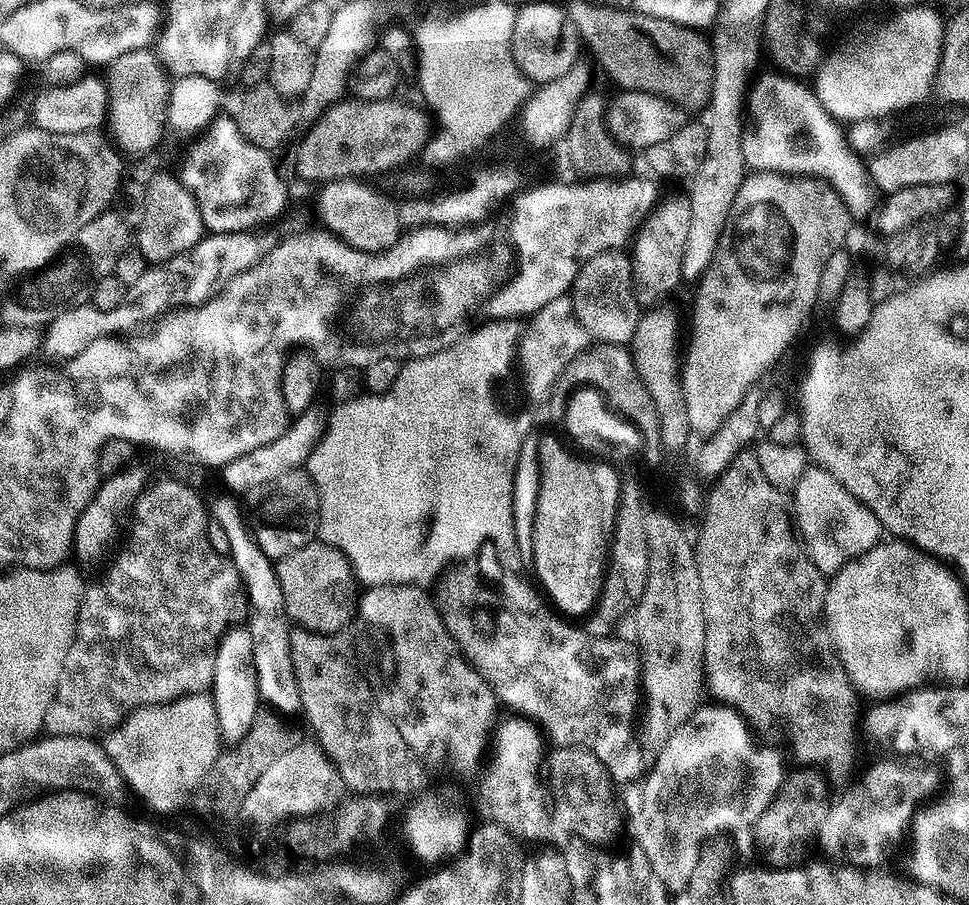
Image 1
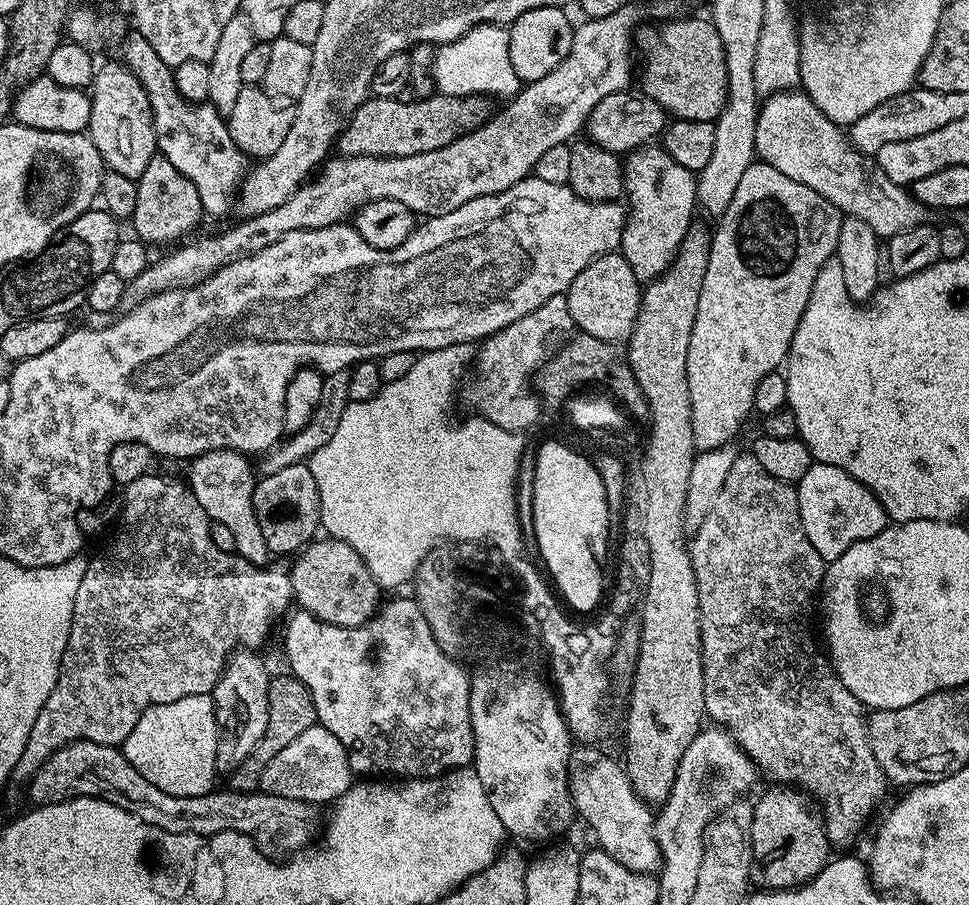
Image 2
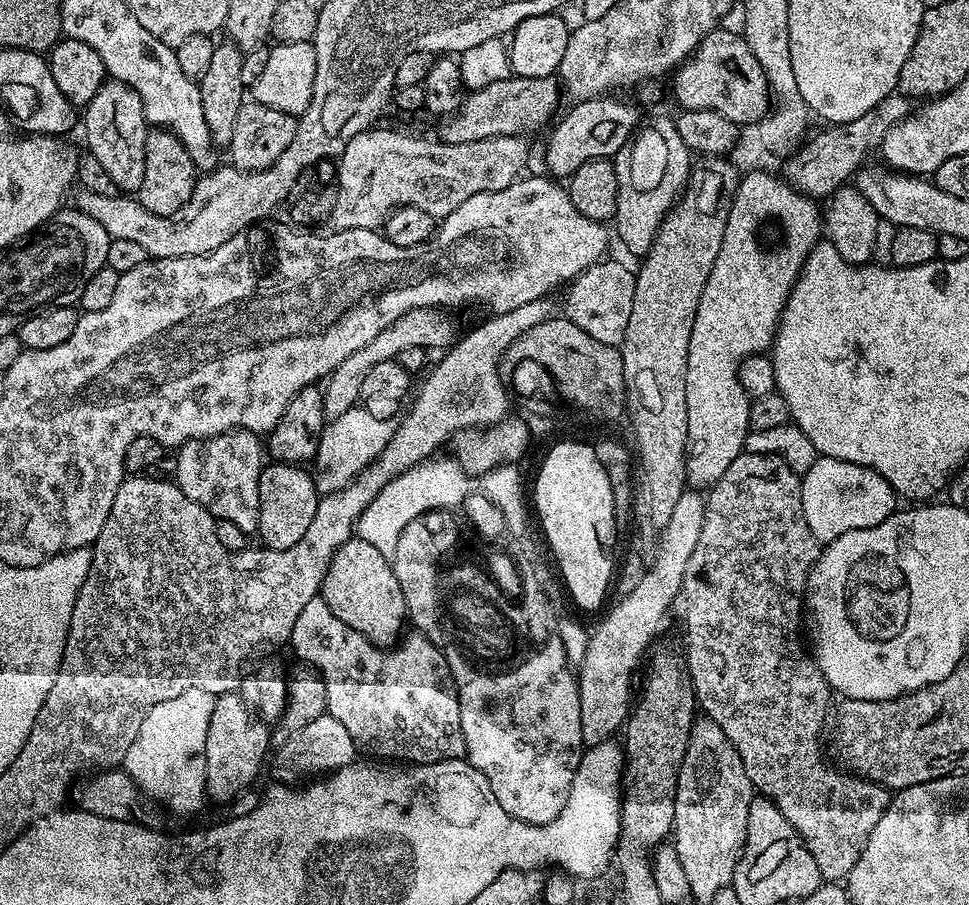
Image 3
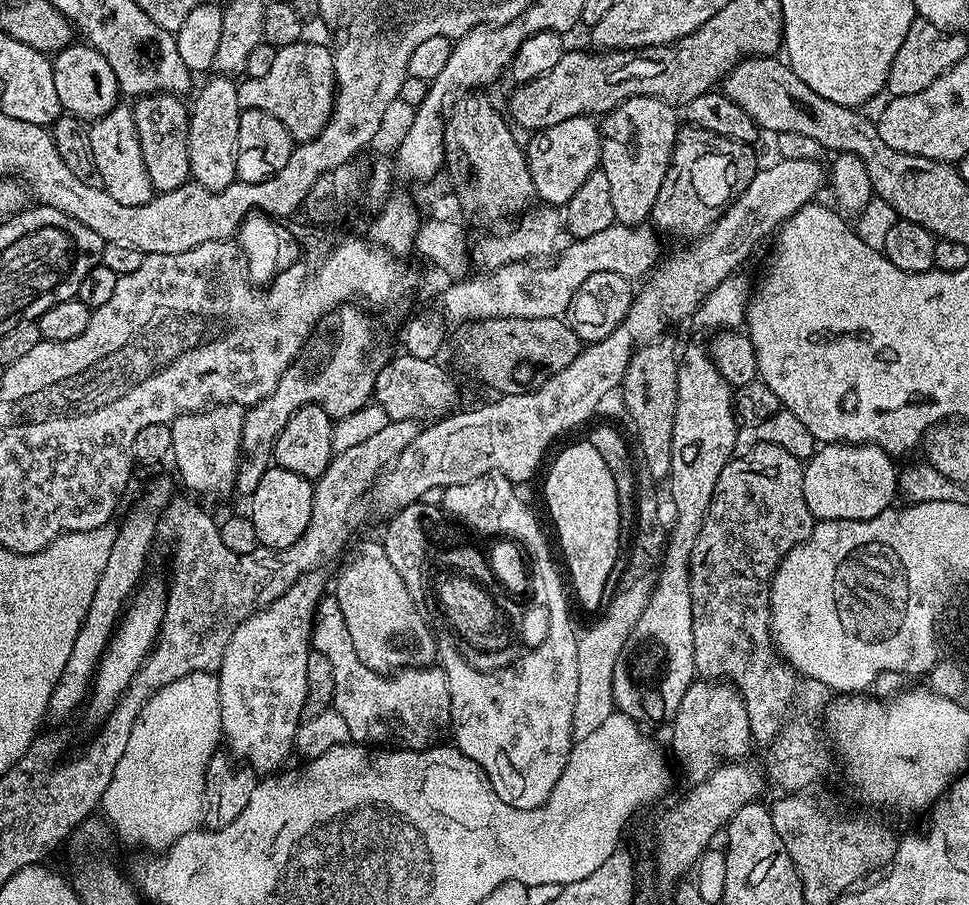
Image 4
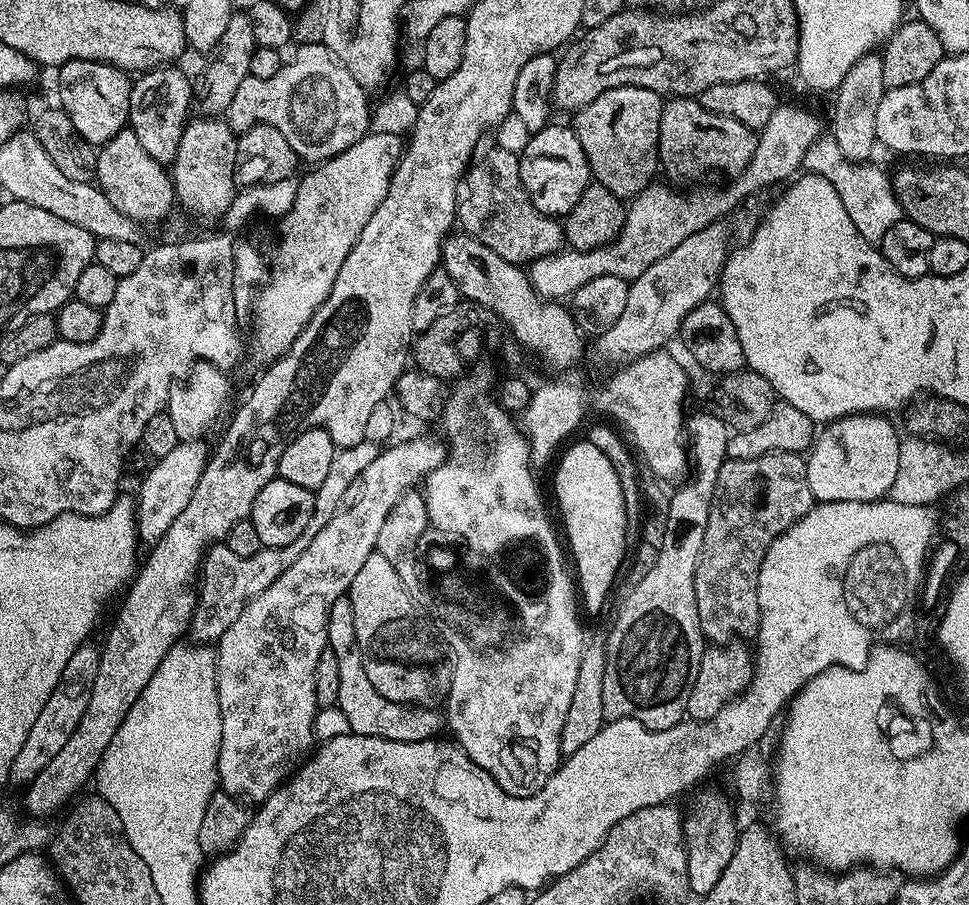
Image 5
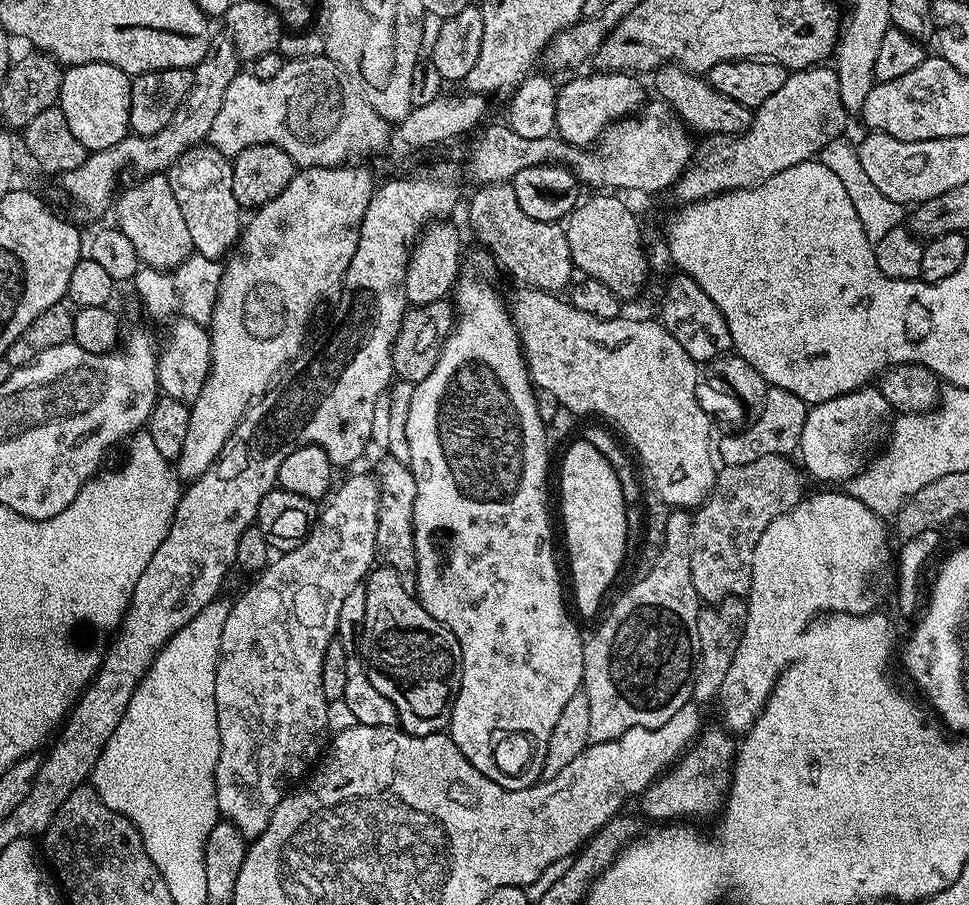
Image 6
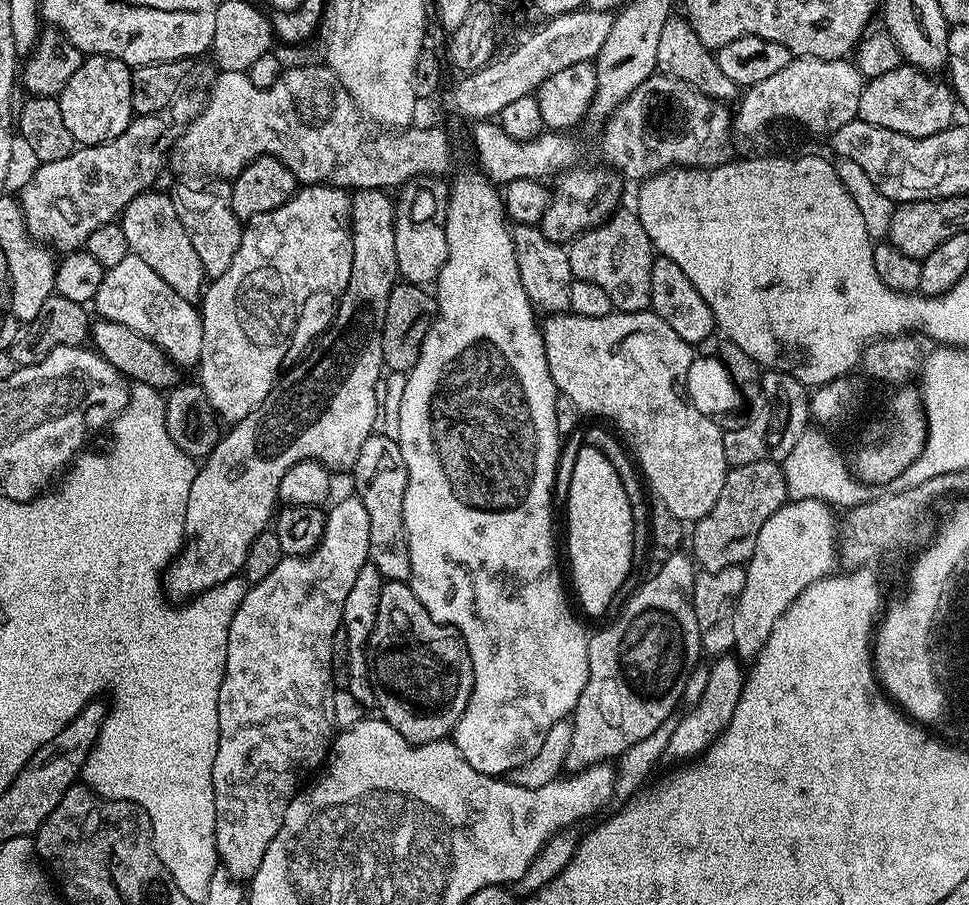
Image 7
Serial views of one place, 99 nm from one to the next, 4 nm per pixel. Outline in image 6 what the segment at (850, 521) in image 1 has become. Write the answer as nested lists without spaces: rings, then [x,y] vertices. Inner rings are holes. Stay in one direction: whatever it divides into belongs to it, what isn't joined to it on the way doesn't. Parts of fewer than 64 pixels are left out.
[[[876,386],[855,388],[838,398],[813,404],[802,426],[798,445],[799,463],[802,468],[804,463],[803,471],[808,471],[816,480],[829,480],[832,486],[839,485],[836,484],[839,480],[847,482],[859,473],[856,471],[863,466],[864,455],[876,447],[879,449],[889,439],[893,423],[894,410]]]

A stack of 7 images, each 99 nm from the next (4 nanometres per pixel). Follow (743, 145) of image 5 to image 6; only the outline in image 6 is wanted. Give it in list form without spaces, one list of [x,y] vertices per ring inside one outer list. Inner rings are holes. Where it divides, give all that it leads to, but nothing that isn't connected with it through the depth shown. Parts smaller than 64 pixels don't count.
[[[663,64],[654,73],[655,95],[672,105],[672,109],[684,119],[689,129],[696,134],[739,134],[752,124],[752,112],[734,98],[726,98],[708,84],[703,75],[687,72],[676,64]],[[700,132],[700,133],[699,133]]]

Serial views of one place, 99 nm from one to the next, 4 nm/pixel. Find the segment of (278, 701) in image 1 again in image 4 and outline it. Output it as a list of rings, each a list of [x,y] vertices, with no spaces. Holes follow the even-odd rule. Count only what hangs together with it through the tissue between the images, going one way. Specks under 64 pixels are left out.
[[[243,404],[209,406],[202,412],[184,412],[172,419],[171,463],[176,463],[180,480],[192,492],[216,496],[236,483],[242,453],[242,422],[246,408]]]

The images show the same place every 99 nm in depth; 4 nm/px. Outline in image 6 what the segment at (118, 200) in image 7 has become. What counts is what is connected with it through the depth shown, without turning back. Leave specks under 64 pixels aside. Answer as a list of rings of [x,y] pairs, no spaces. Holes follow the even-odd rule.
[[[227,34],[213,35],[208,44],[206,58],[198,62],[192,74],[192,85],[174,118],[158,130],[153,136],[137,136],[129,134],[122,142],[110,146],[106,150],[91,153],[76,170],[63,173],[64,188],[89,212],[92,216],[100,216],[111,209],[114,197],[117,195],[116,183],[120,180],[123,168],[133,168],[136,174],[164,174],[168,167],[187,148],[197,147],[207,141],[210,126],[214,126],[214,118],[218,118],[218,110],[222,110],[222,98],[226,98],[226,90],[230,82],[238,75],[242,68],[240,55],[236,52],[234,42]]]

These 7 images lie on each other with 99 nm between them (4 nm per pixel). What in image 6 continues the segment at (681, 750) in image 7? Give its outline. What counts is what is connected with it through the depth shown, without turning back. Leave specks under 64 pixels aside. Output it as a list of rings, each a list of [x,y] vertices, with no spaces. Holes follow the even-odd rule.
[[[705,727],[688,751],[640,793],[638,803],[646,815],[665,816],[665,821],[676,822],[681,818],[692,818],[688,816],[715,817],[723,809],[732,785],[732,765],[738,744],[723,727],[720,728]]]

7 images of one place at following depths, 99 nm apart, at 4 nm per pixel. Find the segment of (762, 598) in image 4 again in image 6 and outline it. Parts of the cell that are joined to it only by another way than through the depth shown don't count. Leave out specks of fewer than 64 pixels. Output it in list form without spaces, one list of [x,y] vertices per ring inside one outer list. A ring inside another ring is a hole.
[[[767,456],[758,458],[758,462],[746,462],[746,466],[726,464],[717,471],[712,493],[699,508],[695,509],[692,518],[690,578],[694,582],[694,590],[705,605],[721,604],[728,596],[747,597],[754,579],[752,574],[754,550],[760,547],[762,530],[766,530],[766,526],[770,526],[774,518],[786,514],[802,499],[801,473],[797,465],[795,463],[792,465],[790,461],[788,456]]]

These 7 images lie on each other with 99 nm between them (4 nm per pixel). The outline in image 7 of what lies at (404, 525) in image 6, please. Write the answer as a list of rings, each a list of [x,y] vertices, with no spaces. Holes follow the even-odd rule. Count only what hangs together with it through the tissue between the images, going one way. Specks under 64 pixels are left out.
[[[381,434],[368,436],[366,442],[362,442],[362,450],[358,450],[358,458],[355,466],[350,469],[350,476],[356,483],[354,494],[362,506],[366,506],[366,515],[370,518],[369,561],[383,580],[407,582],[410,578],[410,550],[402,518],[402,502],[406,496],[408,475],[399,439]]]

